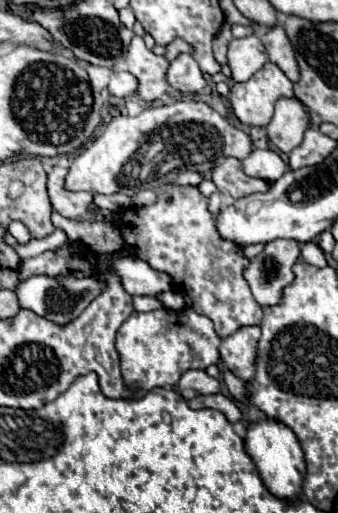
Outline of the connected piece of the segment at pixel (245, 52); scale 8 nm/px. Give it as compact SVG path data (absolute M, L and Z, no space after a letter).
M256 35L234 39L228 45L228 65L234 81L248 81L268 61L266 49Z

